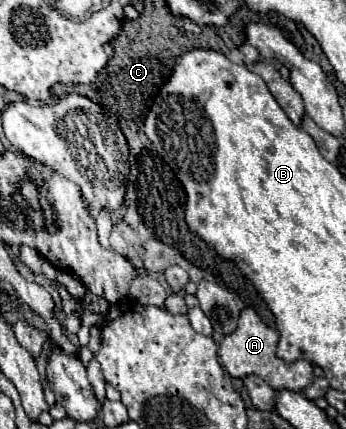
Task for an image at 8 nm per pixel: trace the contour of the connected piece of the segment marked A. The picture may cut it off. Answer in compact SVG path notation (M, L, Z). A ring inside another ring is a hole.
M244 308L238 320L238 328L224 336L220 342L220 362L228 370L230 376L244 378L246 374L258 374L262 380L266 380L274 390L294 390L300 392L306 386L312 384L314 372L312 364L308 360L296 360L296 362L284 362L276 356L276 344L278 344L278 332L268 328L254 308Z

